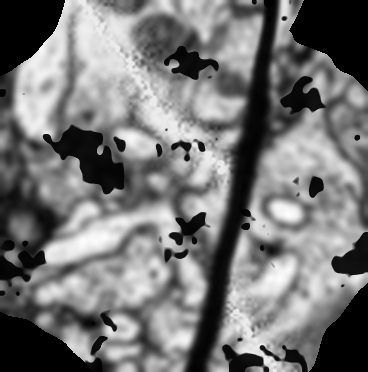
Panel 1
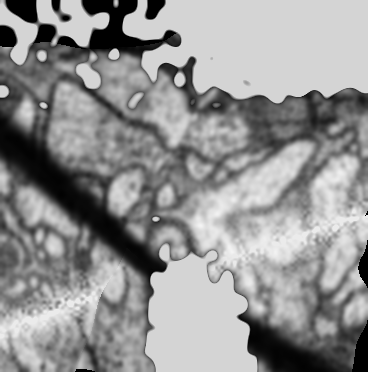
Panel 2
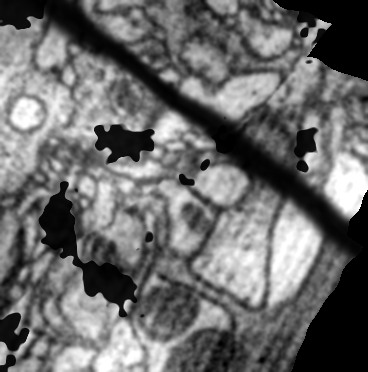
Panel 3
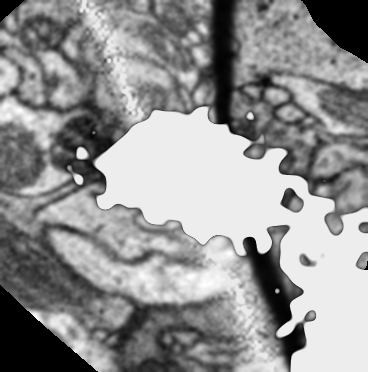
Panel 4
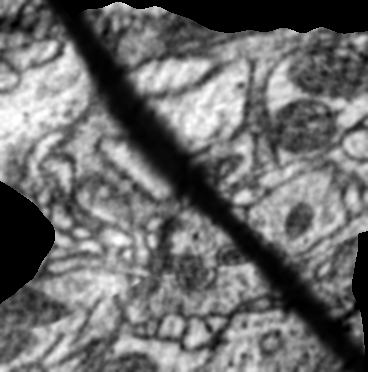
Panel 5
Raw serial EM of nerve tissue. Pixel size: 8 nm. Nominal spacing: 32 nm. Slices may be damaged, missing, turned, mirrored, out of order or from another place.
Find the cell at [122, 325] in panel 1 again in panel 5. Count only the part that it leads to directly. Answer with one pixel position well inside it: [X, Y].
[60, 218]

